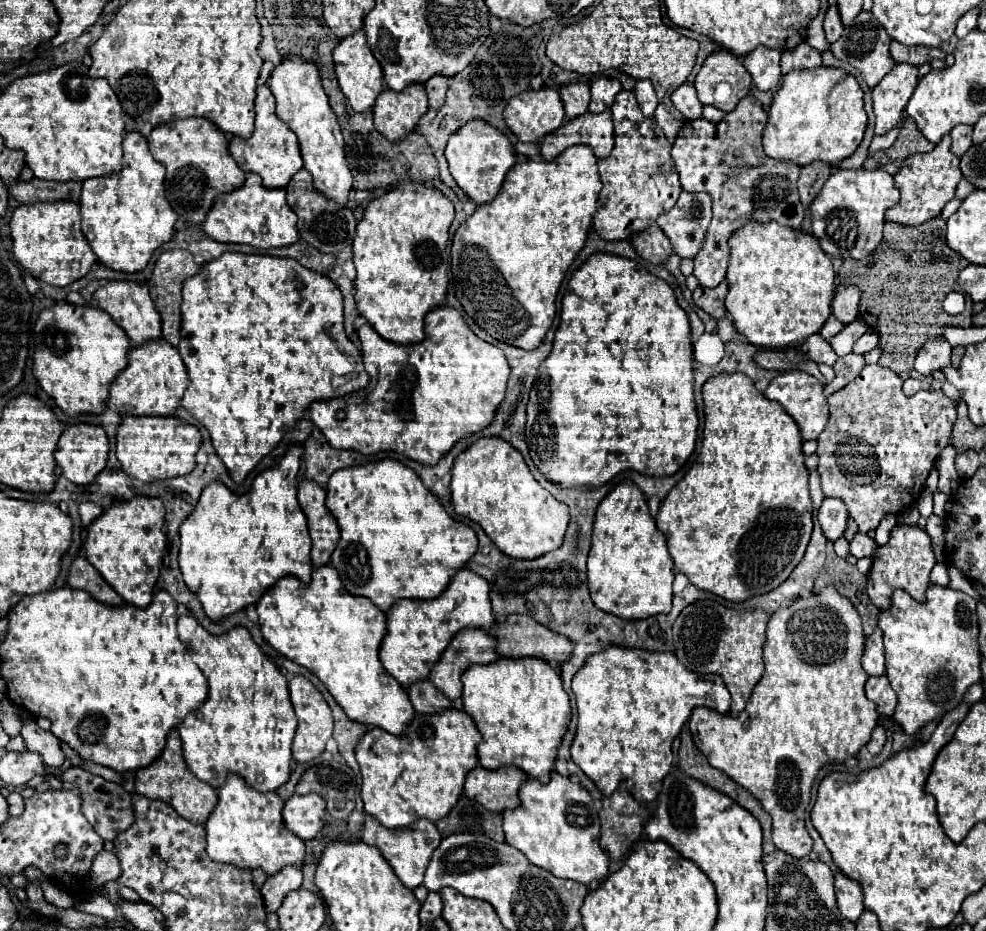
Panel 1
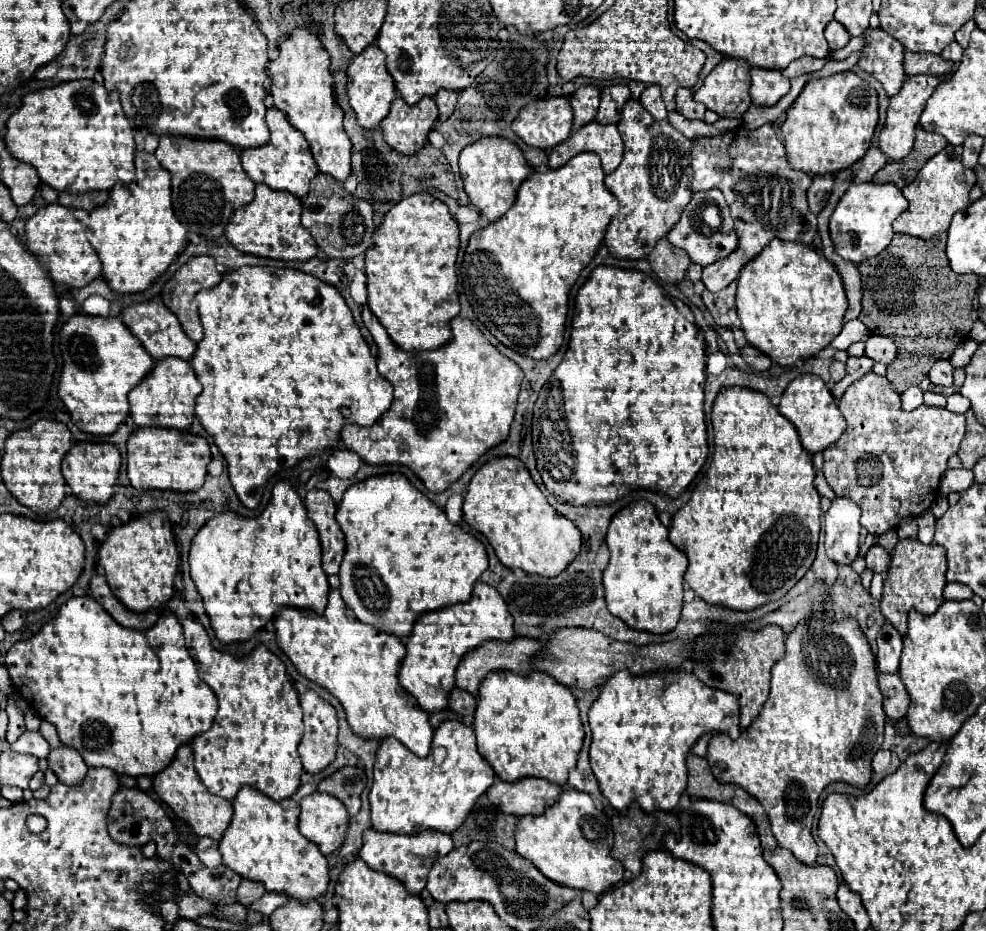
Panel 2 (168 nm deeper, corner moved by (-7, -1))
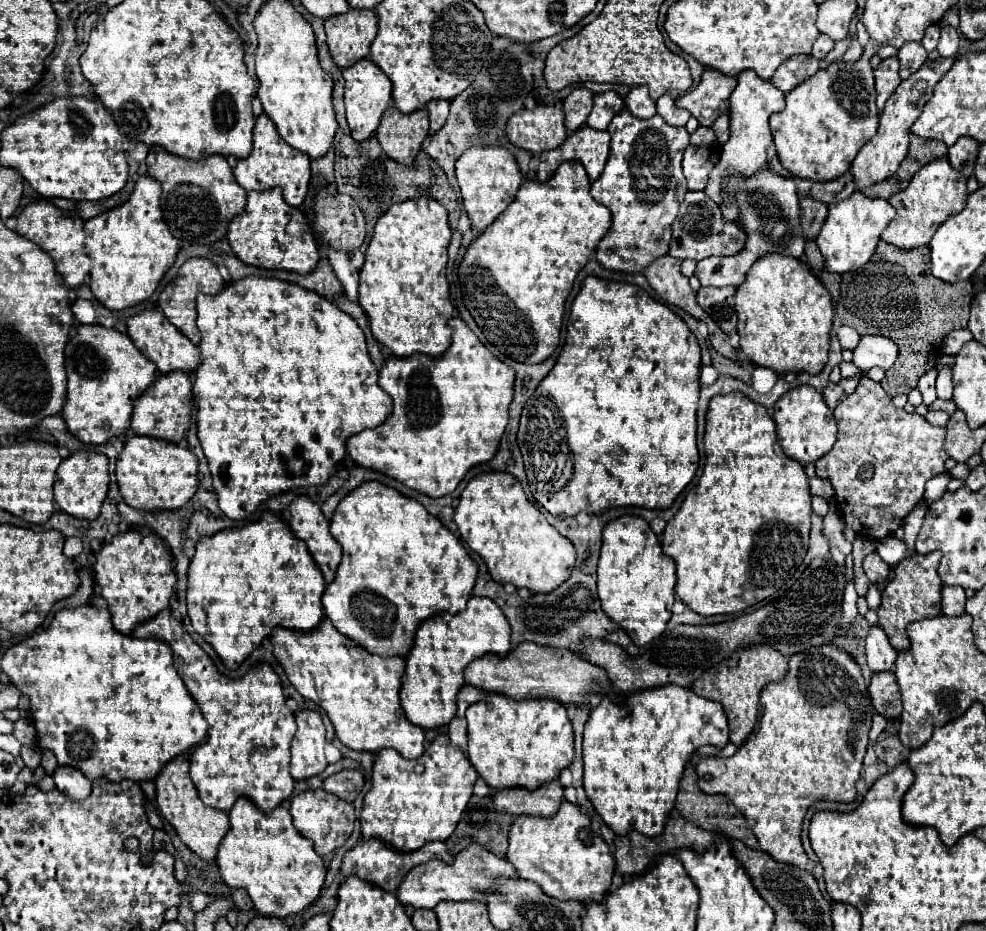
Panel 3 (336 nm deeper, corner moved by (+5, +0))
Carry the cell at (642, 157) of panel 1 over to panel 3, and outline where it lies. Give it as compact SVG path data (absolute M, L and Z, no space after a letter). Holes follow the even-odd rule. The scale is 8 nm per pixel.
M628 110L612 118L608 132L612 136L610 158L602 176L592 184L590 194L612 212L612 226L608 236L600 240L596 258L606 270L640 274L656 258L668 254L672 224L688 192L682 174L682 154L690 144L690 134L686 128L668 126L658 114L640 120Z

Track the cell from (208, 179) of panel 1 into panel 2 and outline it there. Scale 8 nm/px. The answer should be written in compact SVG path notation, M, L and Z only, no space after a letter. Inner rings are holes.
M164 135L154 155L172 173L172 207L180 223L192 233L208 239L220 237L232 213L254 197L256 185L244 173L236 149L226 141Z

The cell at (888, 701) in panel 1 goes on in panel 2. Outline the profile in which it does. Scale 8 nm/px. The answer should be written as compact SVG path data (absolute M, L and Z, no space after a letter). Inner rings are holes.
M878 675L878 683L880 683L880 691L884 697L884 711L890 719L902 719L908 711L908 691L900 679L900 675Z

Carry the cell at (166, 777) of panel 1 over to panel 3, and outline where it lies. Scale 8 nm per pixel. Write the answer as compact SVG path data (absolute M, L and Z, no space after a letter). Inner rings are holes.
M176 756L158 774L158 778L156 778L156 804L158 804L158 810L160 810L162 818L166 818L176 828L180 840L192 852L196 852L206 862L214 862L216 860L216 852L218 852L220 840L230 830L228 812L220 812L216 808L206 808L200 802L198 792L194 788L190 772L188 772L188 760L184 756Z

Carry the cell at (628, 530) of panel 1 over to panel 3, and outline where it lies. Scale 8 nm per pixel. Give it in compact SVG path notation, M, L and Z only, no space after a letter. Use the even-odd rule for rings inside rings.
M622 516L604 528L598 562L598 596L602 610L630 636L636 646L646 646L666 630L676 602L676 566L662 554L650 524L638 516Z

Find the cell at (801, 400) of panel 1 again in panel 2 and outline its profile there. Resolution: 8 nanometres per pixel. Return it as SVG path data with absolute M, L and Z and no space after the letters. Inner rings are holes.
M806 373L806 375L798 375L794 381L790 381L790 385L784 389L784 393L780 397L778 409L788 421L794 423L804 449L810 453L824 451L828 445L832 445L836 439L840 439L840 435L846 429L846 421L840 415L834 395L826 387L826 383L816 375Z

